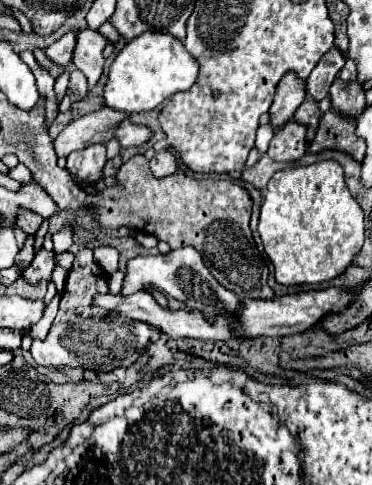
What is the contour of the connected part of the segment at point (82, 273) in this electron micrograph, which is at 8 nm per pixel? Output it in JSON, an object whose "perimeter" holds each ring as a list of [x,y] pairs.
{"perimeter":[[[81,247],[75,255],[73,267],[67,273],[67,283],[63,289],[59,313],[47,333],[47,337],[33,339],[31,355],[37,365],[43,367],[83,367],[93,371],[111,371],[115,367],[129,367],[139,359],[143,345],[137,339],[135,323],[123,323],[123,319],[113,319],[105,309],[93,307],[91,297],[95,293],[108,293],[105,271],[93,261],[89,247]]]}

